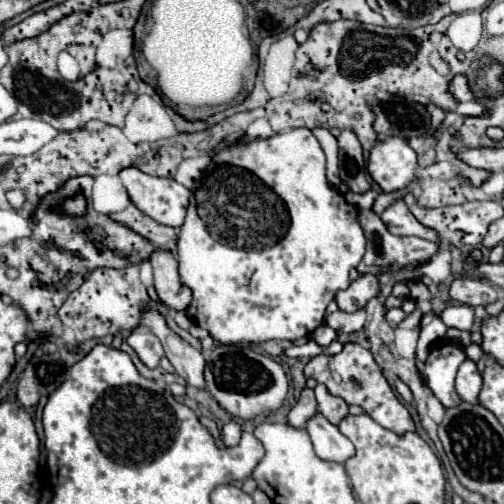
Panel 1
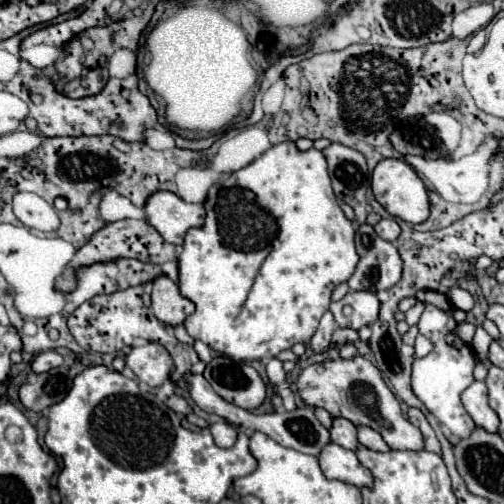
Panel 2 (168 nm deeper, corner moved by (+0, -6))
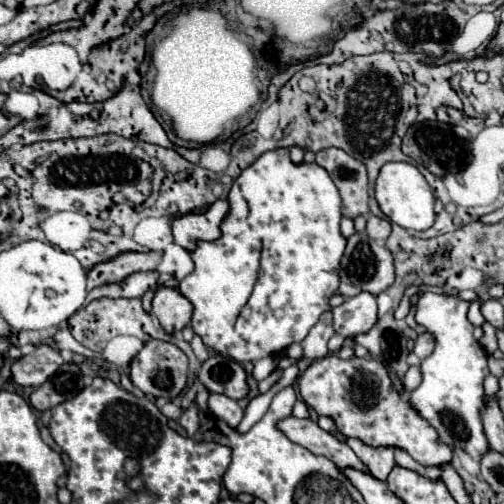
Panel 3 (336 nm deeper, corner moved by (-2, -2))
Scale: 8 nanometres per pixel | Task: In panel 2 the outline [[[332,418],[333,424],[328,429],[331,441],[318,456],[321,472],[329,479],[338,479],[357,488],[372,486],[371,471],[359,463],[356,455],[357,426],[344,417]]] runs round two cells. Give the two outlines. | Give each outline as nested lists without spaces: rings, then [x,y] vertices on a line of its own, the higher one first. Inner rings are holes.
[[[332,417],[333,424],[331,429],[328,429],[331,441],[356,452],[359,441],[357,438],[358,428],[354,423],[351,423],[348,419],[344,417]]]
[[[329,441],[318,456],[321,472],[329,479],[338,479],[354,487],[370,487],[373,484],[371,471],[359,463],[356,452]]]

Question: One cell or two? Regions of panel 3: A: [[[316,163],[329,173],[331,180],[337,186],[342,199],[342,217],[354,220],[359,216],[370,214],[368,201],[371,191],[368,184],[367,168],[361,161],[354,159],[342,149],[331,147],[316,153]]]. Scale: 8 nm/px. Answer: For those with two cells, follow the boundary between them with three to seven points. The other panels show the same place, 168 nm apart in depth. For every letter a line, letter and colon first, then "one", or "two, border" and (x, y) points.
A: one

